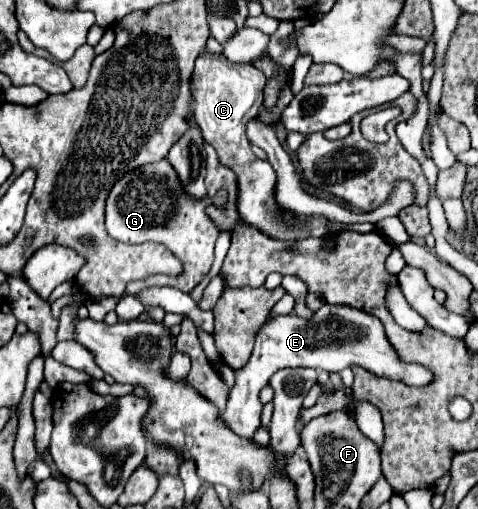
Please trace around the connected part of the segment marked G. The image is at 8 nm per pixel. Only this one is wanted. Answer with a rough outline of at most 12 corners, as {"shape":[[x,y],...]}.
{"shape":[[167,160],[131,170],[107,198],[107,232],[165,244],[179,276],[128,283],[191,292],[213,264],[209,198],[191,200]]}

